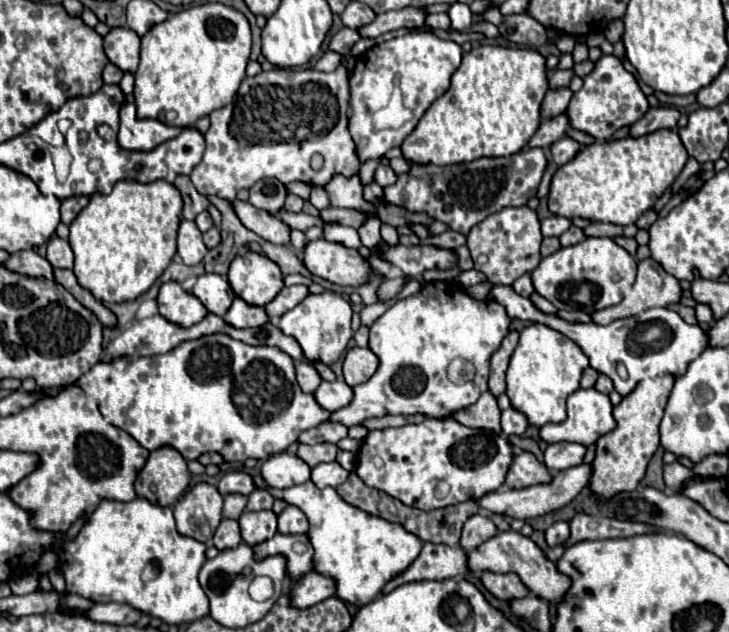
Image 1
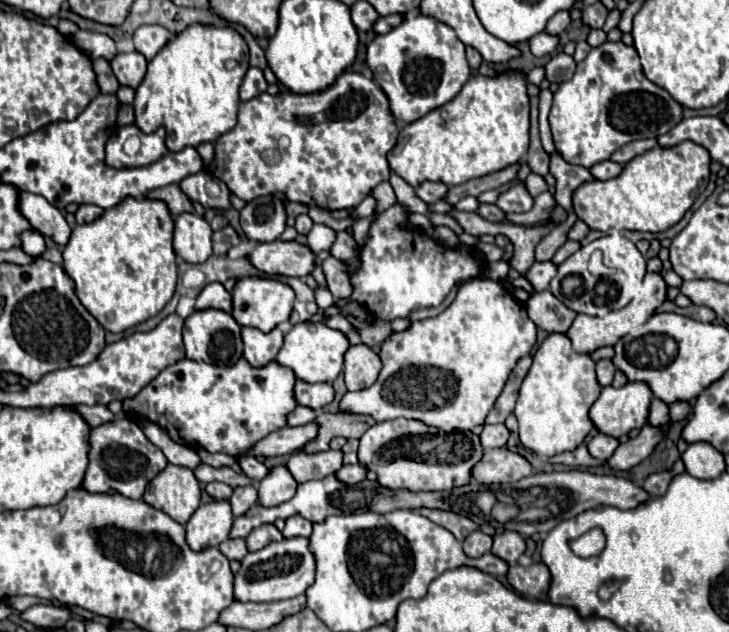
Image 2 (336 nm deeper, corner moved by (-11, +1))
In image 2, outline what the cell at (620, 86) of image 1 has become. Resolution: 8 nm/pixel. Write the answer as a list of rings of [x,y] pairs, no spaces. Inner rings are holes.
[[[622,40],[604,42],[590,50],[588,58],[576,64],[576,72],[570,80],[562,82],[554,92],[550,126],[558,154],[568,162],[584,168],[592,168],[598,162],[610,158],[610,154],[628,142],[642,138],[658,138],[672,130],[682,120],[682,106],[662,88],[652,84],[640,66],[640,58],[634,46],[626,46]]]

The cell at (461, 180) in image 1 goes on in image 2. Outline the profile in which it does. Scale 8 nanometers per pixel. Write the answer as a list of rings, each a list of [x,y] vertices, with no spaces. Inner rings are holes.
[[[524,184],[512,186],[508,192],[500,194],[500,198],[496,202],[496,206],[502,208],[506,214],[510,214],[510,212],[528,212],[532,208],[532,204],[534,204],[534,200],[528,194]]]

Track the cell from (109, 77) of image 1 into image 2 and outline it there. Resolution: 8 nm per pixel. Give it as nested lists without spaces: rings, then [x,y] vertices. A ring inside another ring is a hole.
[[[98,58],[98,60],[92,62],[92,68],[94,68],[94,74],[96,74],[96,82],[100,86],[100,92],[102,94],[116,94],[116,90],[118,90],[120,84],[118,84],[116,76],[112,74],[110,62]]]

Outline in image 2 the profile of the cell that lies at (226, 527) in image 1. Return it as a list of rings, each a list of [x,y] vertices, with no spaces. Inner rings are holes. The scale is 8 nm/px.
[[[240,538],[240,540],[224,540],[220,546],[220,552],[228,558],[228,560],[242,560],[248,550],[246,550],[246,542]]]

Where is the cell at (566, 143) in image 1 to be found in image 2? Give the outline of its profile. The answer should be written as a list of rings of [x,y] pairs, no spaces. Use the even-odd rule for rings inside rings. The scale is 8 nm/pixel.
[[[606,160],[606,162],[596,164],[596,168],[590,168],[590,172],[598,180],[610,180],[610,178],[616,178],[622,172],[622,166],[612,162],[612,160]]]

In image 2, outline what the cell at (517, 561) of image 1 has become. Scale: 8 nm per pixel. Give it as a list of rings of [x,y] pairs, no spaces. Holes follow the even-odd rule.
[[[502,532],[502,534],[494,536],[492,554],[506,560],[508,564],[516,564],[516,560],[524,554],[524,550],[526,550],[524,538],[516,532]]]

